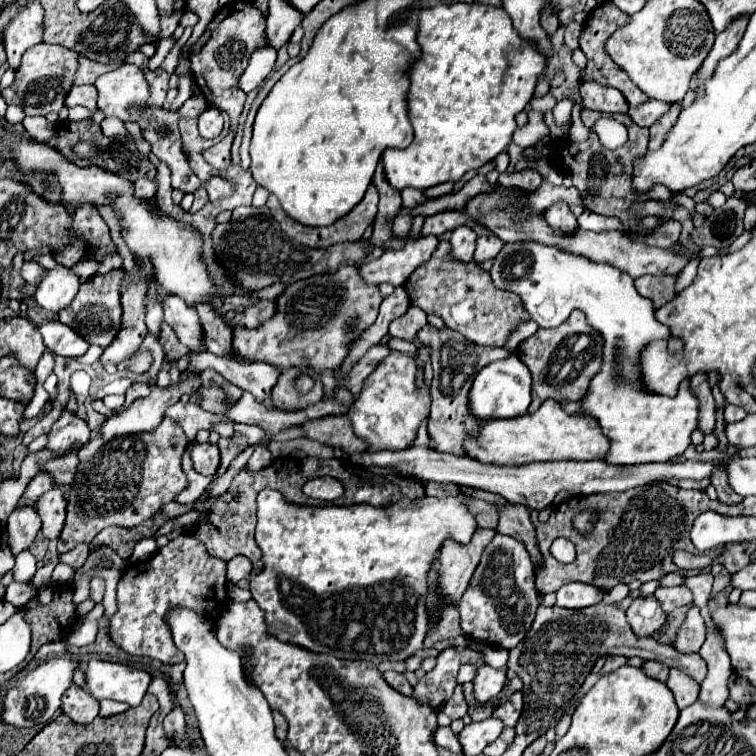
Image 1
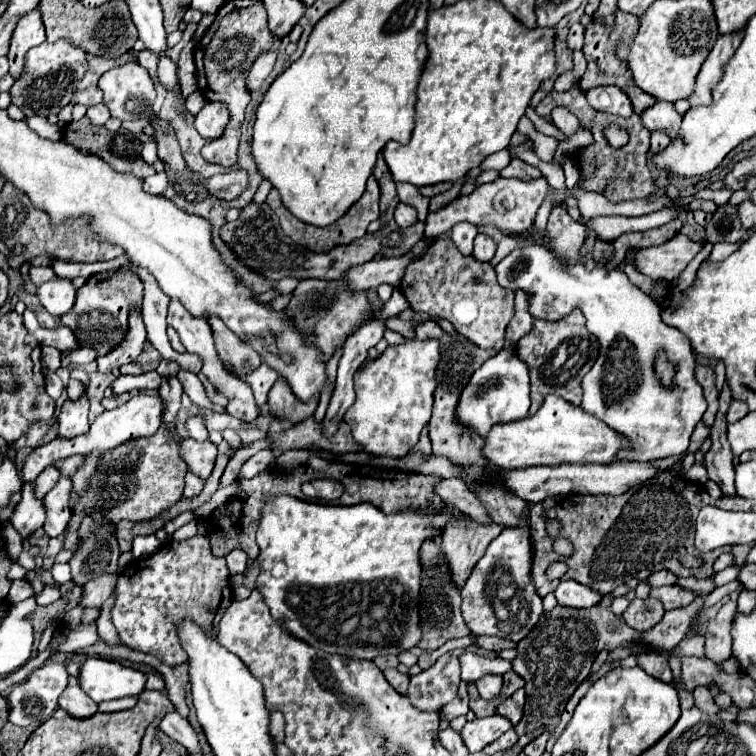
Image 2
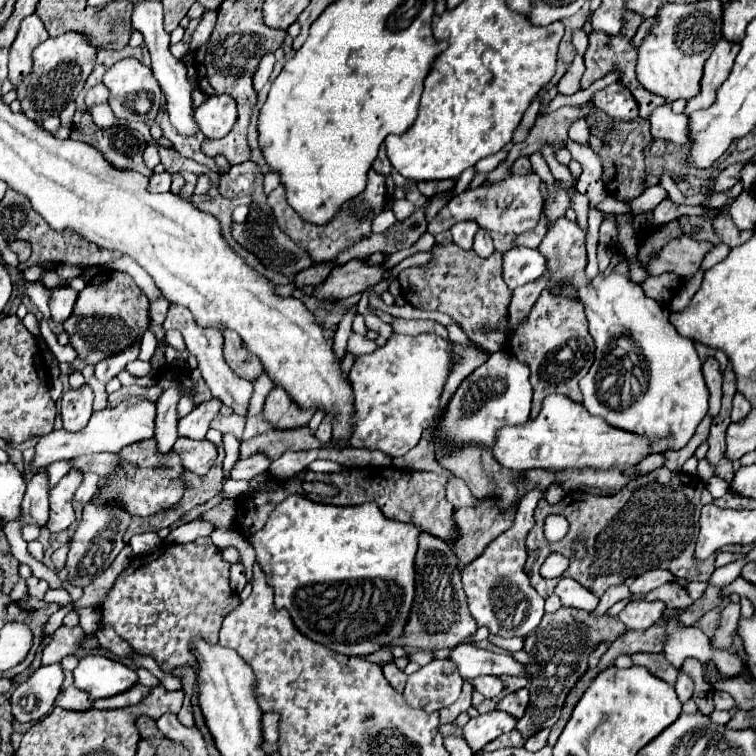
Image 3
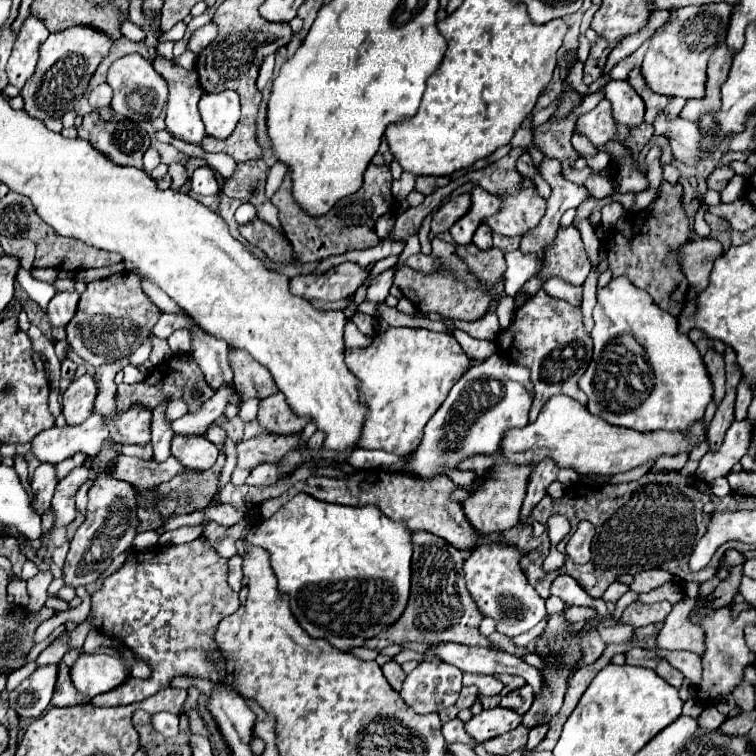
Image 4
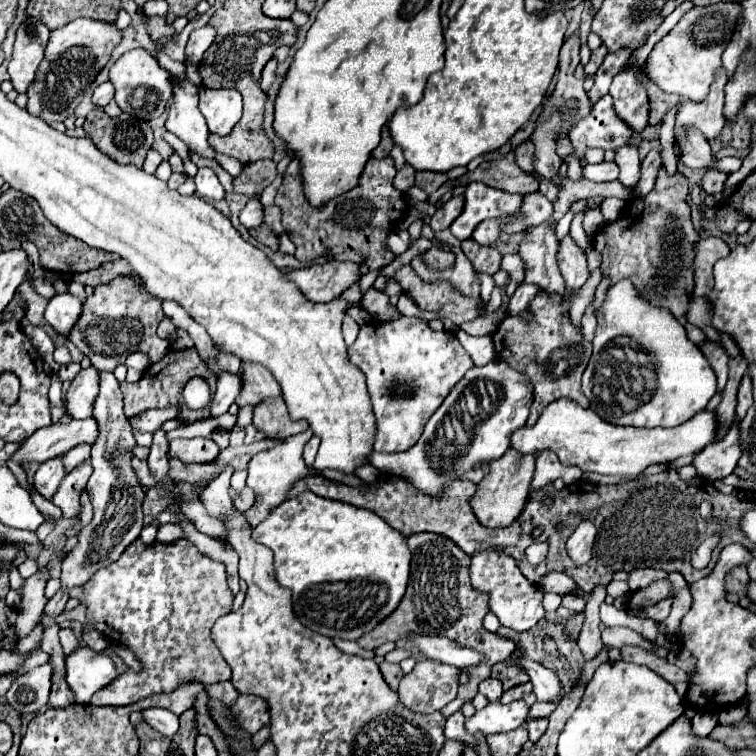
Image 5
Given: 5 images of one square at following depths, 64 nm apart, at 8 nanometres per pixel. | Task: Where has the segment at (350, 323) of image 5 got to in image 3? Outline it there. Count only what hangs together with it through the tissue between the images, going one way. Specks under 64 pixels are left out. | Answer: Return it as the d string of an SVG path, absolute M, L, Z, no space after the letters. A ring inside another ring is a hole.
M352 331L347 343L347 351L353 354L368 354L372 353L377 348L374 340L368 340L362 335Z

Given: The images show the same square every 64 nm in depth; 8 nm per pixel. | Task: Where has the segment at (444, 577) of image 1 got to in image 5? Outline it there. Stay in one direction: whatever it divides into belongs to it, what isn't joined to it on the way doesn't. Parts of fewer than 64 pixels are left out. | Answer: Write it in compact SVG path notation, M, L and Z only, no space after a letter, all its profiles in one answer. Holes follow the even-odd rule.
M508 448L498 462L488 464L488 474L478 484L476 494L470 498L470 508L482 526L506 528L520 516L530 494L534 462L536 462L536 456L520 456L516 450Z

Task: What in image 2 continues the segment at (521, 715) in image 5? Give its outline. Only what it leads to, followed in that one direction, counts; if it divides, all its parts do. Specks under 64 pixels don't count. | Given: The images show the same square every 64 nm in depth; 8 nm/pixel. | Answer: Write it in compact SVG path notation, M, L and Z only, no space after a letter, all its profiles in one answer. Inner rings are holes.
M494 714L494 716L474 718L472 722L466 722L460 736L462 736L468 752L480 752L480 750L484 750L486 744L494 742L508 728L512 728L512 724L504 716Z

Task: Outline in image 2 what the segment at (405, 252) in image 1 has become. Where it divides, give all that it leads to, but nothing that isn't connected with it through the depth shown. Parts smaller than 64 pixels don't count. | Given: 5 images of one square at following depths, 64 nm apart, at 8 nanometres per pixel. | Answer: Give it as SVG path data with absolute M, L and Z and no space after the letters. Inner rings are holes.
M406 254L406 256L398 256L398 258L370 260L368 264L350 268L346 274L346 284L350 284L352 290L370 290L370 288L378 288L380 284L398 286L406 272L406 266L416 258L420 258L420 256Z

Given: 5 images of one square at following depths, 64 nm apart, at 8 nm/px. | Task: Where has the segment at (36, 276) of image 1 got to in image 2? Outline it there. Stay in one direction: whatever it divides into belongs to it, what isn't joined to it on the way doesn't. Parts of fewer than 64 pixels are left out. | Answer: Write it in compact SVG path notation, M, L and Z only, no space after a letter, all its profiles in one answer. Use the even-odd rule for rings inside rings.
M30 266L30 272L28 274L30 274L32 284L40 286L40 284L44 284L46 278L52 278L54 276L54 270L50 266Z

